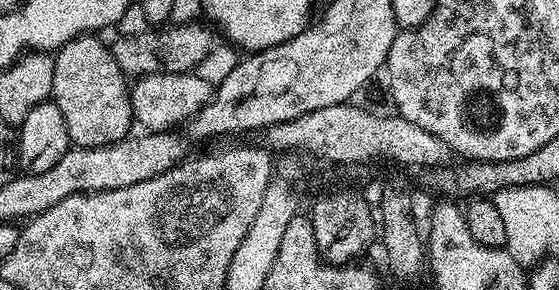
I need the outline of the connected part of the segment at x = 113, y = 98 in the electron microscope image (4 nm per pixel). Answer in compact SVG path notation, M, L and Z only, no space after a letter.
M97 34L76 36L58 48L53 79L51 103L59 106L63 113L63 122L67 122L67 134L70 145L78 148L98 148L108 144L117 144L126 139L134 127L133 107L131 106L131 84L119 70L110 45L101 41Z

